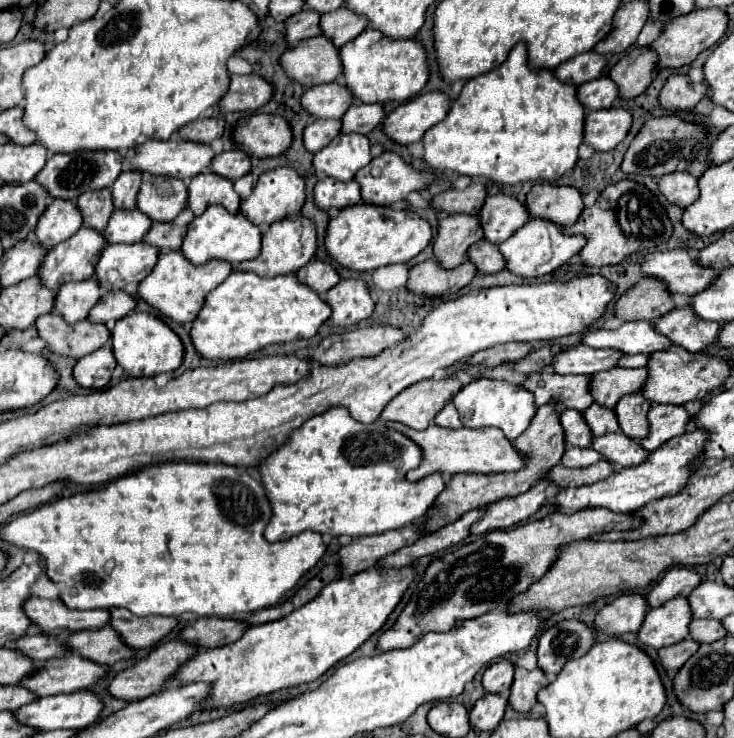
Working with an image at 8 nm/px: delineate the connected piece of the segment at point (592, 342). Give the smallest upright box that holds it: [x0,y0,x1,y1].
[580,322,672,354]

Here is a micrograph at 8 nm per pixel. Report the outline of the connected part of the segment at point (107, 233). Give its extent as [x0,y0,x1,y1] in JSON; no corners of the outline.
[102,208,152,244]

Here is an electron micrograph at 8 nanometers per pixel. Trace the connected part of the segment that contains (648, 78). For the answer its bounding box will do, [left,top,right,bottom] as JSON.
[610,46,658,98]

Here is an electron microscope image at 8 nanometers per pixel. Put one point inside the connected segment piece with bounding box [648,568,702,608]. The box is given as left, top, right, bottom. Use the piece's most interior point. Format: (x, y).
(679, 581)

